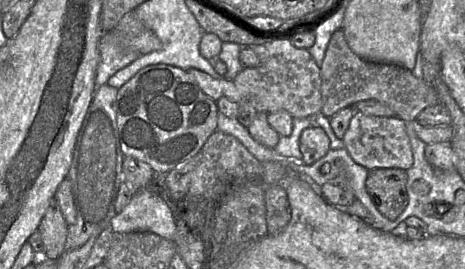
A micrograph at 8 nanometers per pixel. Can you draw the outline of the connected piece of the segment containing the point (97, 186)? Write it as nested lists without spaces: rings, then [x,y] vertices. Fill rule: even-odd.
[[[107,83],[96,89],[76,138],[70,171],[67,174],[74,197],[76,222],[68,226],[65,251],[81,247],[91,237],[98,236],[103,230],[110,228],[110,222],[116,215],[117,193],[120,185],[125,182],[125,156],[120,147],[114,110],[116,95],[117,89]]]

